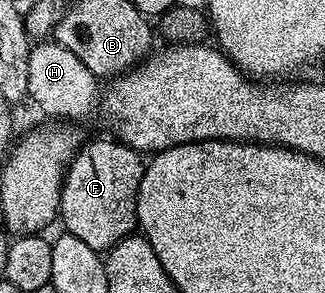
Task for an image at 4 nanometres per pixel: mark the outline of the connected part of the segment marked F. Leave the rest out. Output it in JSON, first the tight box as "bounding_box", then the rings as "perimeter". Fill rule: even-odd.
{"bounding_box":[60,138,144,253],"perimeter":[[[111,138],[86,143],[71,158],[62,180],[60,223],[64,231],[78,237],[94,251],[105,253],[138,227],[138,190],[144,159],[126,143]]]}

